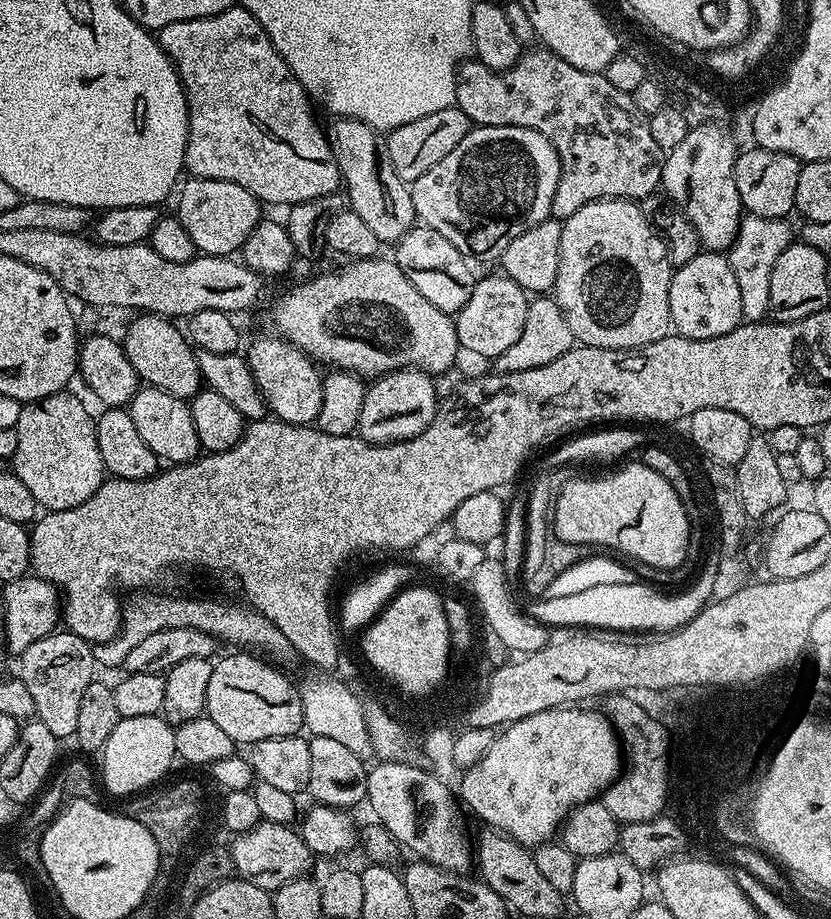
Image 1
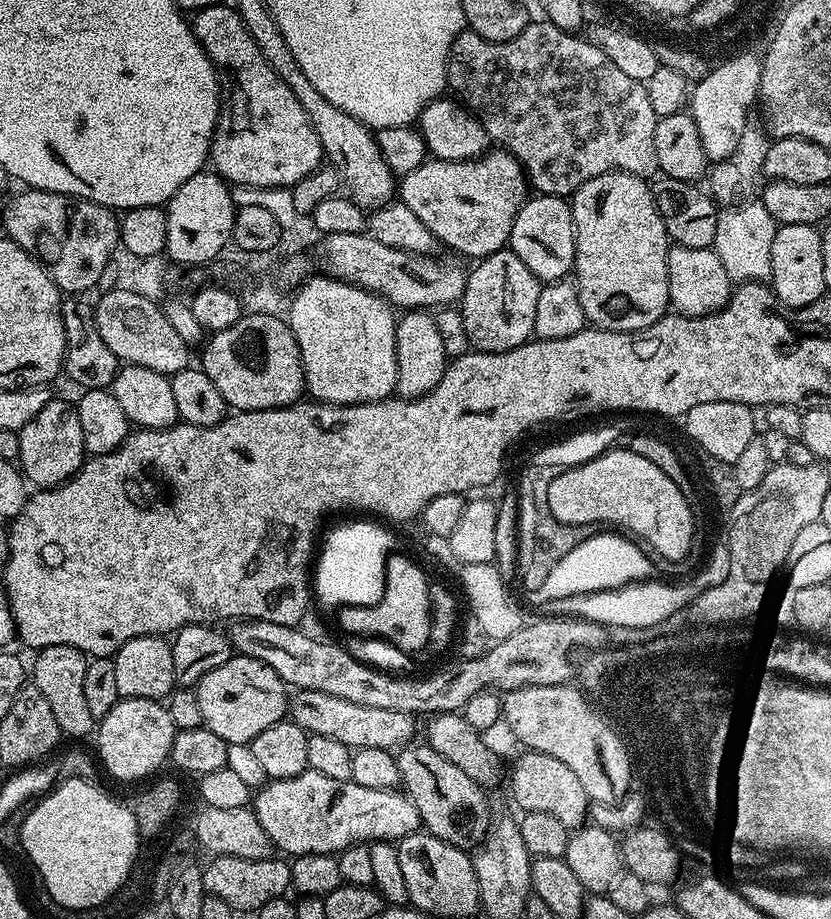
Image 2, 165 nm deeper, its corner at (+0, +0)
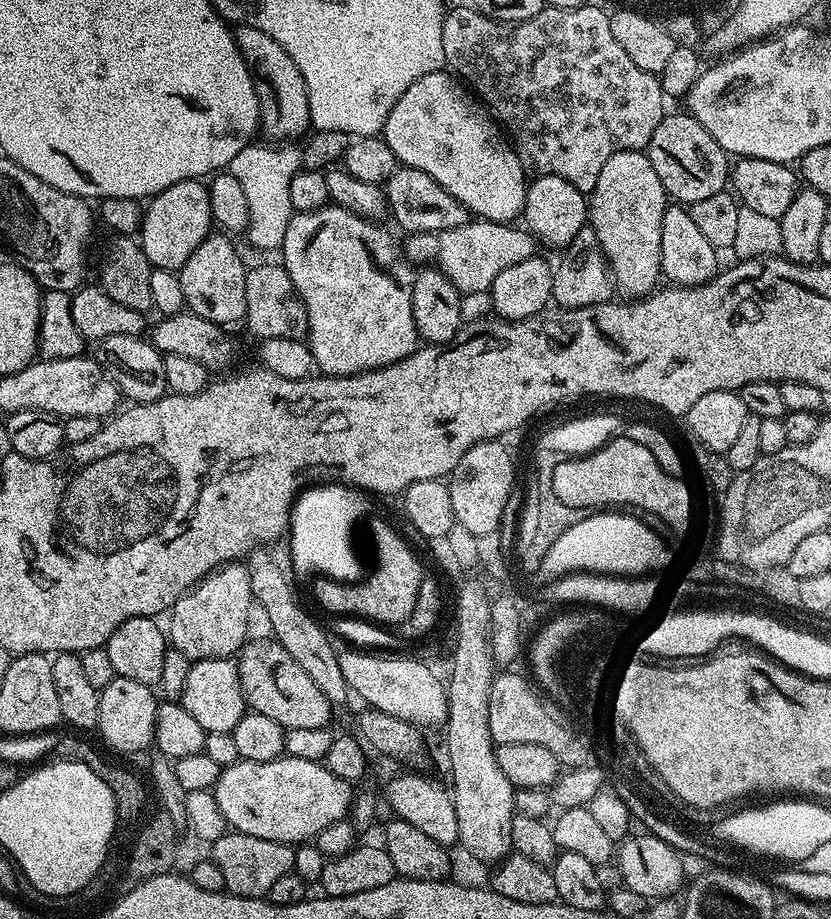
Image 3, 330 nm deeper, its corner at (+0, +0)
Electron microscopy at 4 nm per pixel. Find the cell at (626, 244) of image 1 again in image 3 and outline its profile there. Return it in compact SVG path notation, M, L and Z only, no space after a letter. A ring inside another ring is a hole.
M643 151L619 152L607 160L606 166L602 166L602 174L598 174L598 182L590 193L588 218L604 252L604 259L610 265L615 287L619 295L620 292L624 295L621 297L643 298L657 287L656 279L659 281L662 276L662 214L669 204L670 197L664 191L654 166L650 166L650 158Z

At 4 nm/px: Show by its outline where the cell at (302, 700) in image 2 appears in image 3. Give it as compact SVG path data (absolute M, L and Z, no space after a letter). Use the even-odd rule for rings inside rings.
M275 638L268 640L249 639L238 653L236 669L242 682L244 703L258 714L266 714L266 718L274 718L286 730L314 730L329 727L333 722L333 704L314 686L314 681Z

